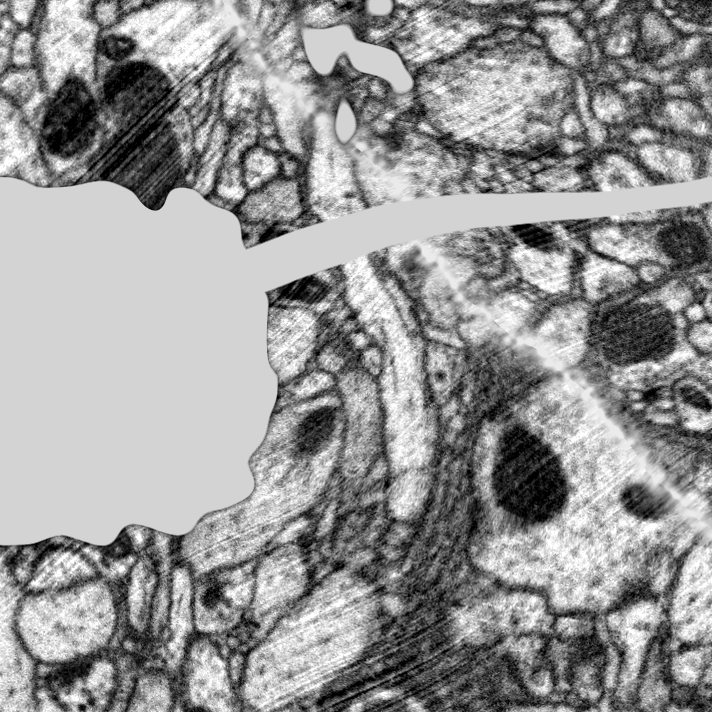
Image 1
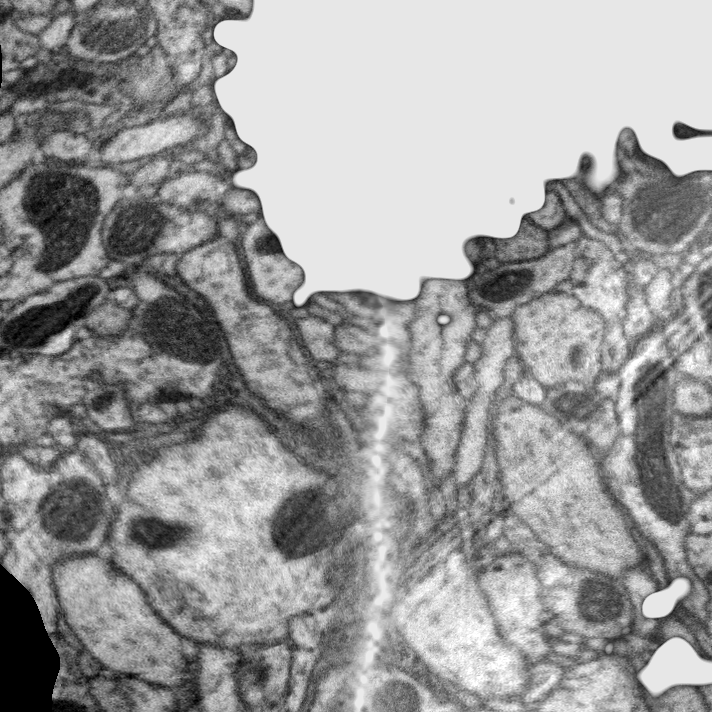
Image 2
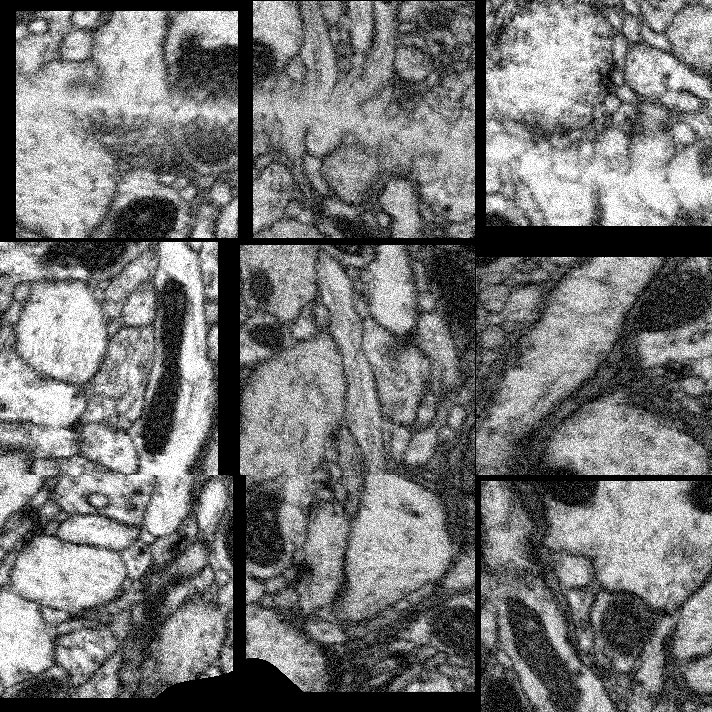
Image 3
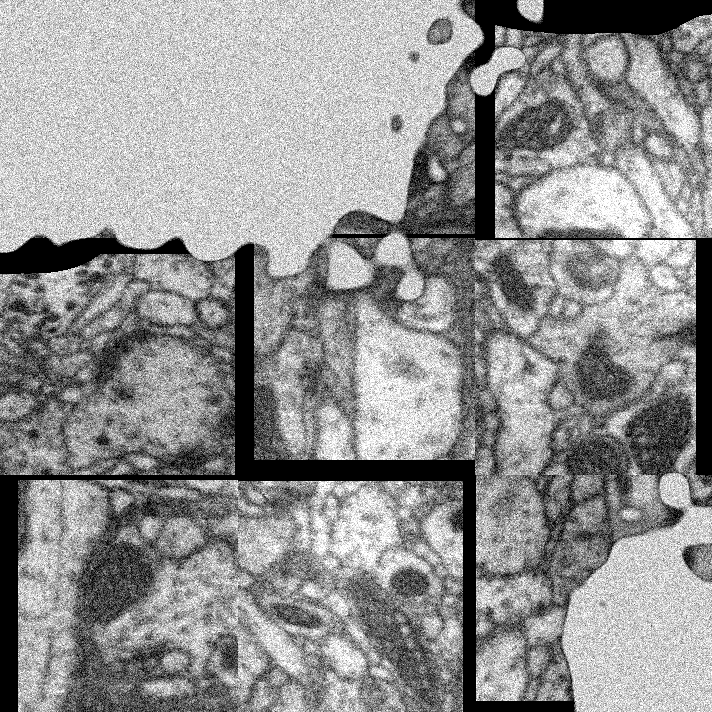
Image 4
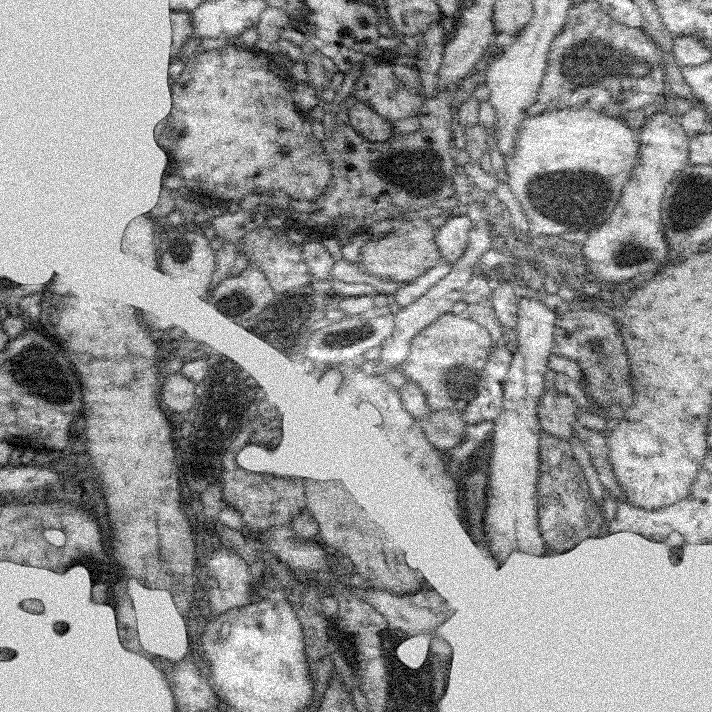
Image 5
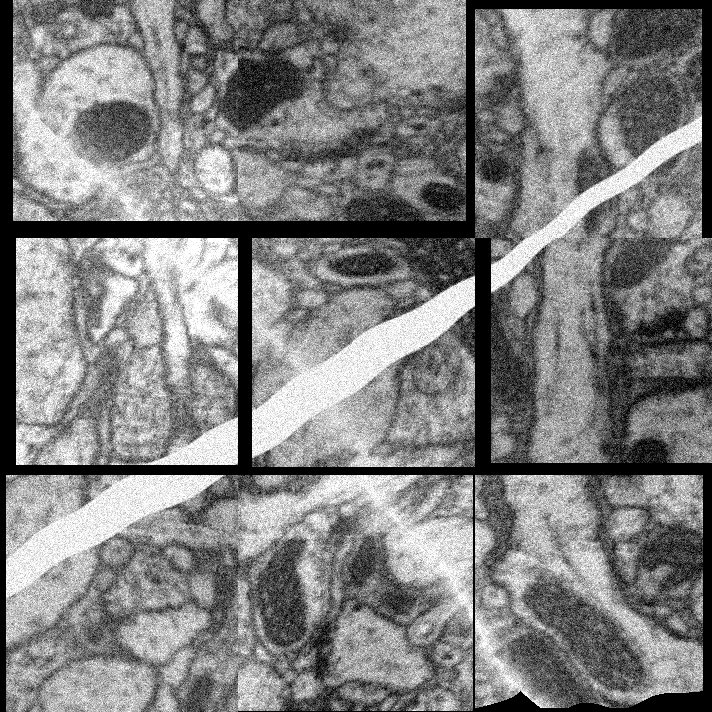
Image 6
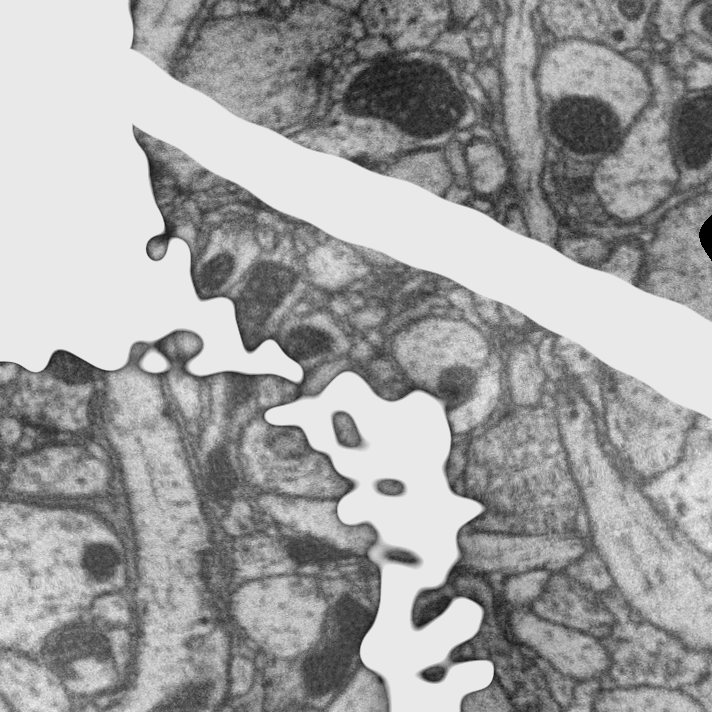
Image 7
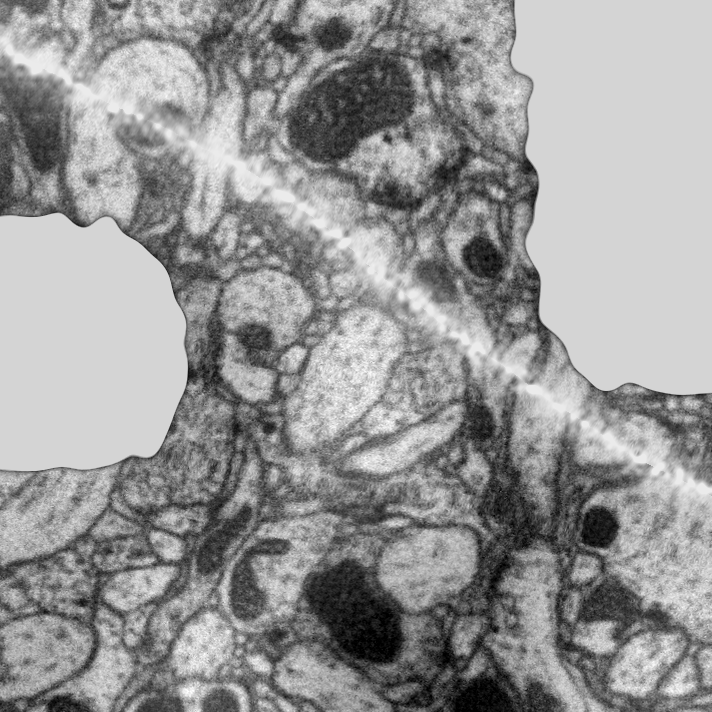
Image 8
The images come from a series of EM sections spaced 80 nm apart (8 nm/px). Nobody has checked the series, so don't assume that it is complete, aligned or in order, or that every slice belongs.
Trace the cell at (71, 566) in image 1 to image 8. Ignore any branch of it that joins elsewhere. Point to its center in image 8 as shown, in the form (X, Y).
(123, 591)

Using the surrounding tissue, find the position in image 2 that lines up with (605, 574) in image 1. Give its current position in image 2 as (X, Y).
(241, 608)

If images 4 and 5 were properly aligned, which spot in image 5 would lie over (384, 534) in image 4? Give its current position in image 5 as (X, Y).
(258, 264)

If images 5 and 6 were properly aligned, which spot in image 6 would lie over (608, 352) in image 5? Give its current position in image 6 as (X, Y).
(85, 275)

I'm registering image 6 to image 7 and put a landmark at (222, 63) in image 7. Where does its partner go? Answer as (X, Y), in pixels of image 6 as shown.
(443, 15)

